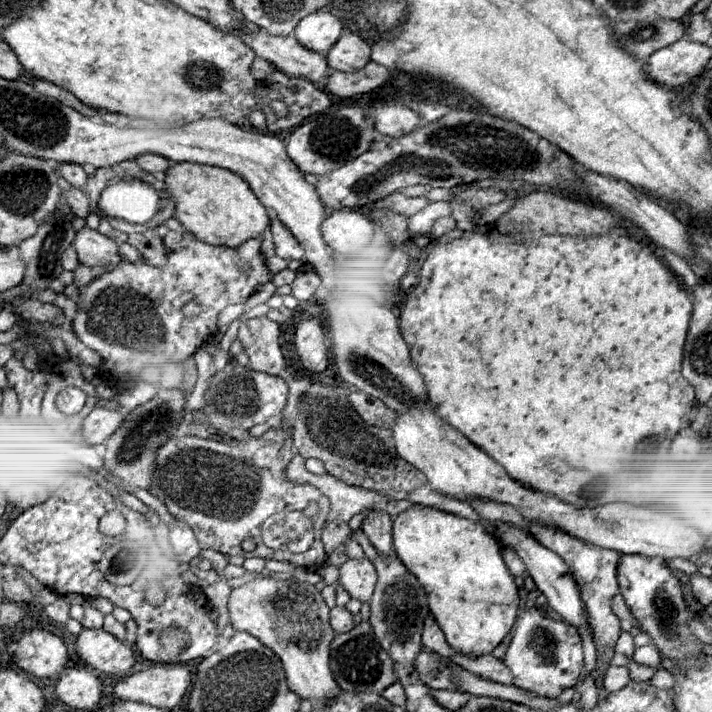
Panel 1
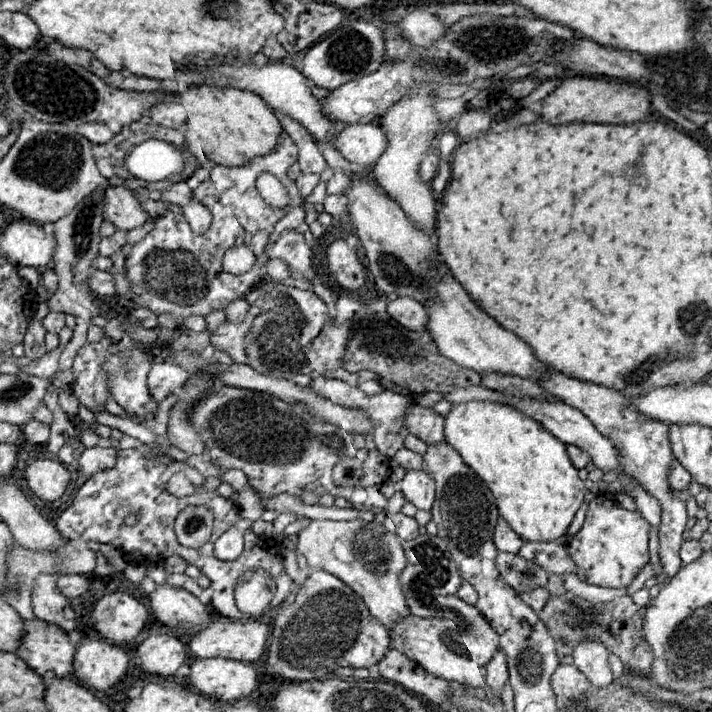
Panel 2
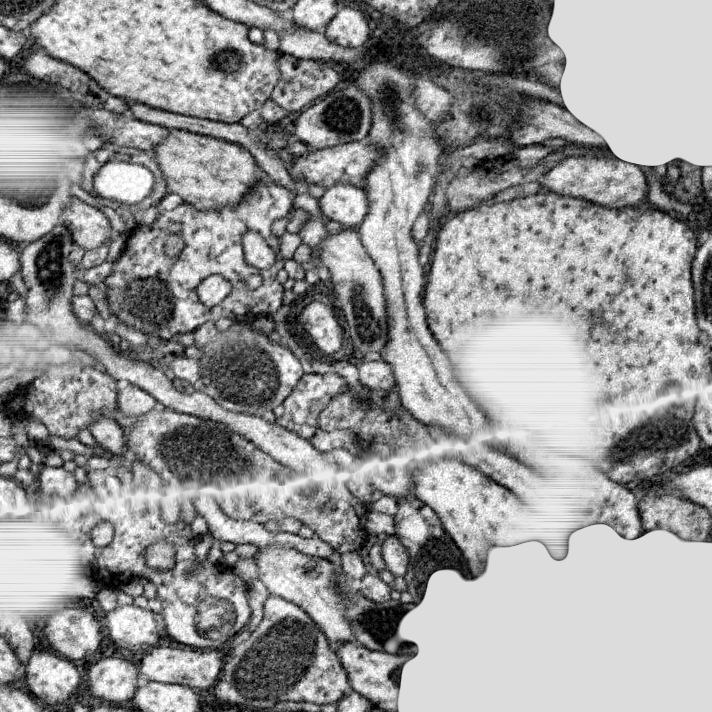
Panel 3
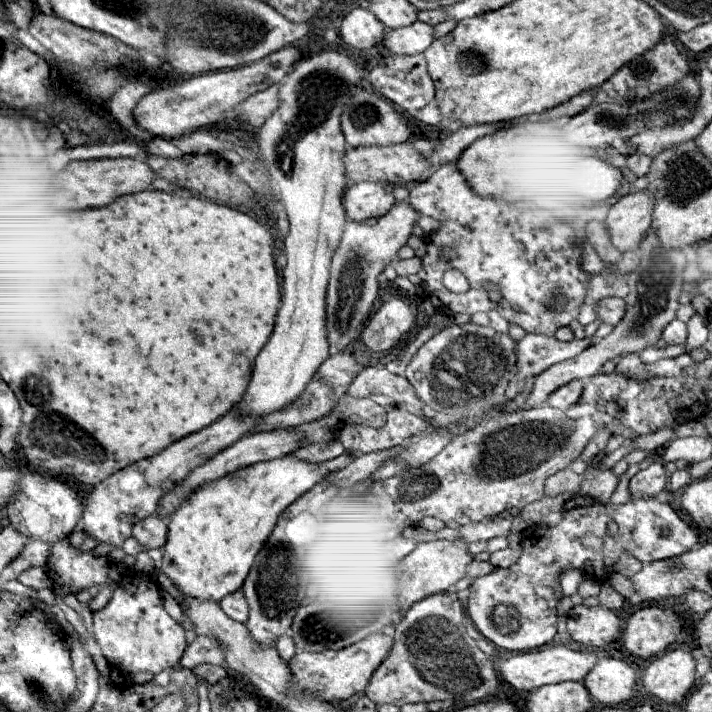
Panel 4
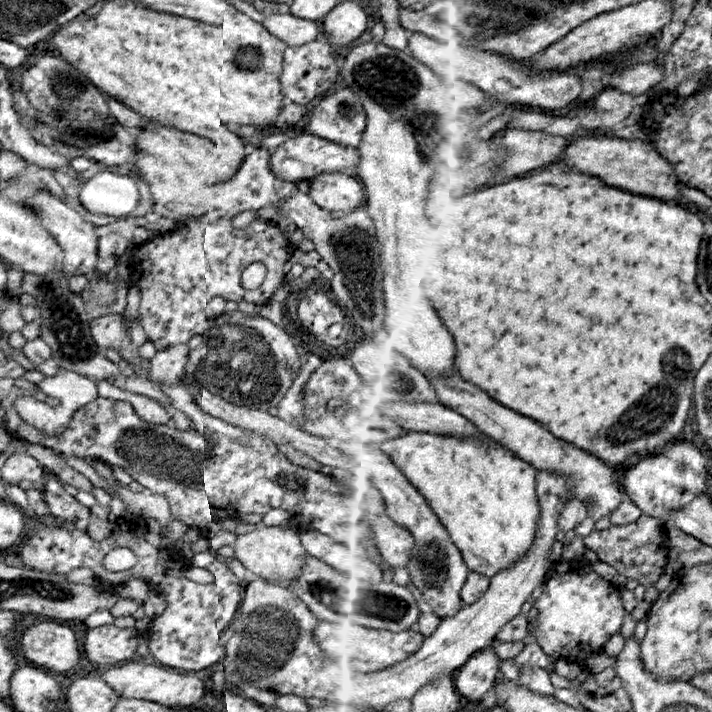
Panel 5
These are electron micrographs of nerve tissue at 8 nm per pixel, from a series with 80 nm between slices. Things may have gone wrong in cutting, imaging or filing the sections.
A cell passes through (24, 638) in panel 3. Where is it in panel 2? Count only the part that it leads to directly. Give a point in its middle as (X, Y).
(49, 605)

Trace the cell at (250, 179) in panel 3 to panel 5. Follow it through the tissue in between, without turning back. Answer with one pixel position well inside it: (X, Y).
(188, 176)

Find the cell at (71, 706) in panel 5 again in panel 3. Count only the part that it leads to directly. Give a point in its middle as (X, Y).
(114, 680)

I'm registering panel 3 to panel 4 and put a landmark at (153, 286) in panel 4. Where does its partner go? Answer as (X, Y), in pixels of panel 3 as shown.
(552, 287)

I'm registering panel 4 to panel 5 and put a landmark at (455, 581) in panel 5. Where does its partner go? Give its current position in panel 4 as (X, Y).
(257, 600)

